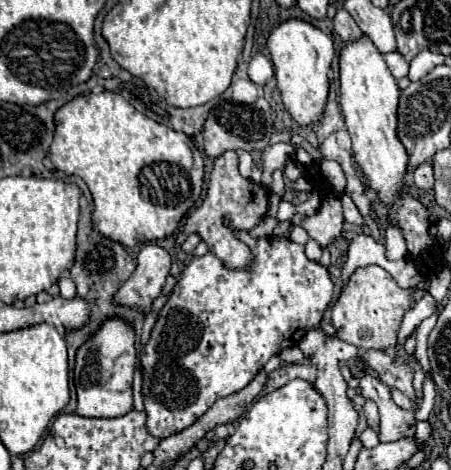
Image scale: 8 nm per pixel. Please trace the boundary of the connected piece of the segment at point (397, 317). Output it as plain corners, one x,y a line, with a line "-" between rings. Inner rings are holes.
365,266
357,268
349,282
343,286
339,298
333,304
333,324
339,330
337,338
355,344
361,352
365,350
393,350
397,342
397,330
399,324
409,308
415,306
415,302
425,294
427,290
403,290
397,286
397,282
391,278
387,270
381,266

